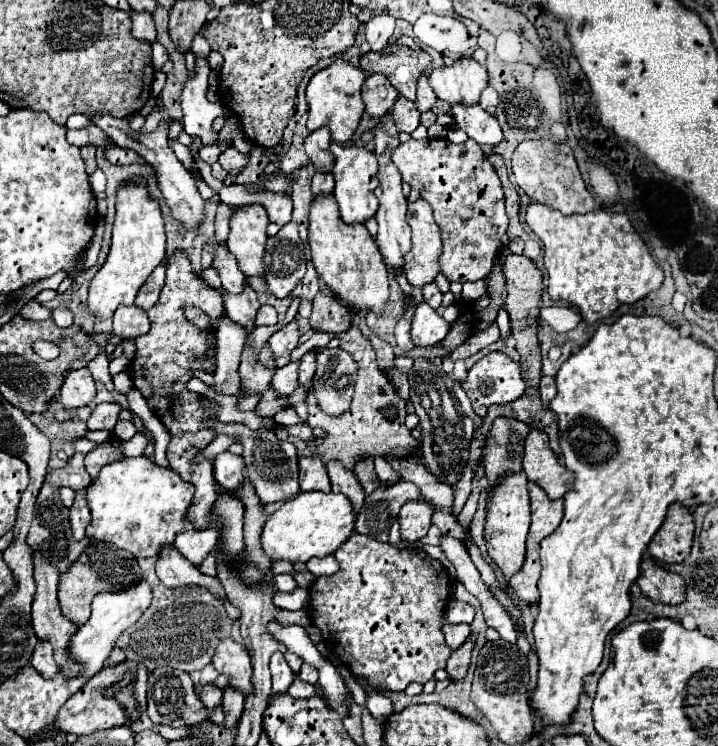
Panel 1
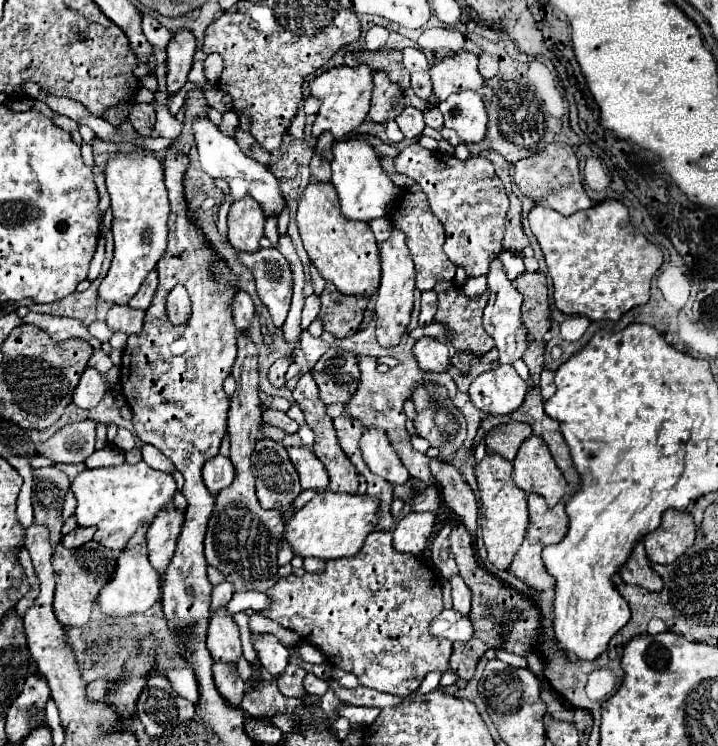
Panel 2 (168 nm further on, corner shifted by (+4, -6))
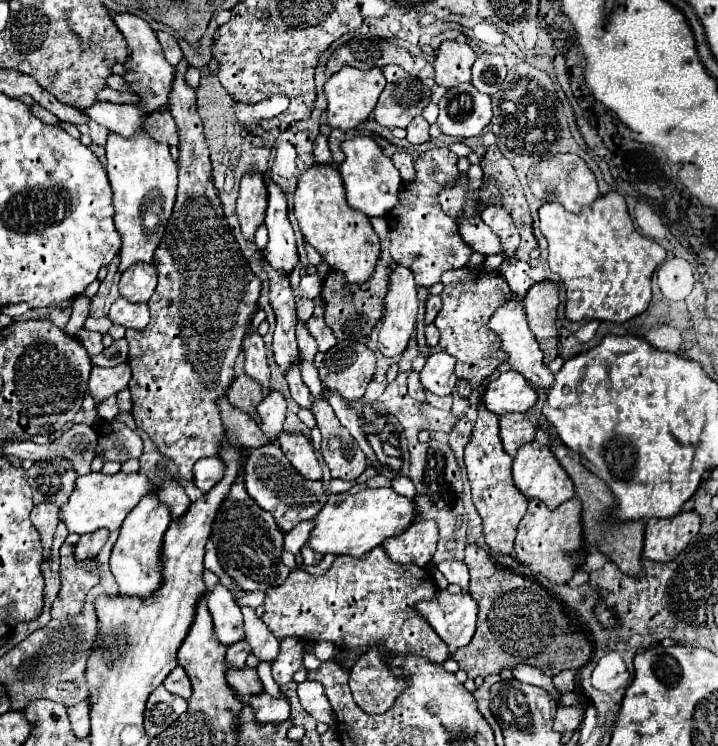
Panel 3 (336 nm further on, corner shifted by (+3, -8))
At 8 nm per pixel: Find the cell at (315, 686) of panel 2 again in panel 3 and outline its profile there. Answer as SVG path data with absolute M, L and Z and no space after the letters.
M300 682L298 684L298 698L302 702L302 708L312 716L316 718L318 722L324 722L330 726L330 730L336 728L336 720L334 720L334 714L332 714L332 708L328 706L328 700L324 698L324 688L316 682Z

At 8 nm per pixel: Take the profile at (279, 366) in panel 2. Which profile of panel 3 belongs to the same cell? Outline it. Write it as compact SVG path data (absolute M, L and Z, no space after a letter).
M272 392L268 398L264 398L258 404L258 416L260 416L260 430L264 432L264 438L270 442L276 442L280 432L282 432L282 424L286 418L286 400L280 392Z

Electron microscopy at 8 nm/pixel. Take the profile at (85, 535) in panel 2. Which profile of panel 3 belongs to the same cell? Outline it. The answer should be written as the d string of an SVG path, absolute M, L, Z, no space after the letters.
M96 530L92 534L80 536L80 542L76 544L76 558L78 560L92 560L98 556L102 546L106 544L110 532L108 530Z

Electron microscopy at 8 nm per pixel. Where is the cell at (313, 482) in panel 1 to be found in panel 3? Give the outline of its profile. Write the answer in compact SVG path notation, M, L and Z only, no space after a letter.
M282 432L278 442L284 456L304 478L322 480L322 466L312 450L308 436L304 436L302 432Z

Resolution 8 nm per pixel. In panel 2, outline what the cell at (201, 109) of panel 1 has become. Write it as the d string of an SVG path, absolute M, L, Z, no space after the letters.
M197 116L193 120L193 136L195 136L195 144L197 144L197 152L199 152L199 160L201 160L201 168L213 176L213 178L223 178L229 184L231 190L231 200L239 200L243 196L251 196L255 198L263 210L265 216L269 214L279 214L283 208L283 192L279 190L279 184L275 180L275 176L271 174L269 166L259 164L257 160L245 156L241 152L241 148L237 146L237 142L233 138L223 136L217 126L207 118L207 116Z

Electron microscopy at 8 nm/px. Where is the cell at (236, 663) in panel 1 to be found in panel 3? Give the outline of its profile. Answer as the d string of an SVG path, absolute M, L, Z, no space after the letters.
M216 584L214 590L208 592L206 606L214 618L214 632L224 646L232 646L244 638L242 612L228 588Z

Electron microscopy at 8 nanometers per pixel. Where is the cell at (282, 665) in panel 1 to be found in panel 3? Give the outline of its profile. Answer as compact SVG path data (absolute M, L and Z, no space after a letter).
M244 606L242 614L246 624L246 640L252 646L252 654L264 662L272 662L272 658L276 658L276 654L280 652L278 638L268 630L268 626L264 626L262 618L256 616L254 608Z

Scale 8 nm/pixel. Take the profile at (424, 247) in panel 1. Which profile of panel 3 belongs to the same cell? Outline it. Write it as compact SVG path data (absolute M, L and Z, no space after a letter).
M434 148L422 154L416 162L416 178L412 182L402 182L398 190L398 204L388 214L388 226L390 226L390 254L400 266L408 266L416 278L418 286L434 286L440 282L440 276L446 270L466 266L472 248L460 238L456 220L448 214L444 214L438 194L442 188L450 182L456 182L460 178L460 172L456 168L458 156L450 148Z

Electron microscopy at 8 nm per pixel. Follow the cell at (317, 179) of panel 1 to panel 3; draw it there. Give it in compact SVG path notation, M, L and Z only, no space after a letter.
M318 134L318 138L314 140L314 158L318 164L330 164L332 162L326 134Z

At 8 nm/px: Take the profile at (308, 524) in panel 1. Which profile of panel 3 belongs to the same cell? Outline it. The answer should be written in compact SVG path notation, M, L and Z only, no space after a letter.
M366 488L354 496L348 492L330 494L328 502L316 516L316 528L312 530L308 546L312 546L312 550L322 554L334 552L360 556L380 546L384 540L400 536L414 522L414 514L416 514L414 500L396 494L392 488L376 488L376 490Z

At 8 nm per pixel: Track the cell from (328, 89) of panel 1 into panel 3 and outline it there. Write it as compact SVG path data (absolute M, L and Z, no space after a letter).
M342 68L340 72L332 74L326 82L326 98L328 98L328 124L330 128L340 128L342 132L356 128L358 124L362 124L364 120L368 120L368 116L372 114L380 92L386 86L386 78L382 74L380 68L372 68L372 70L358 70L358 68Z

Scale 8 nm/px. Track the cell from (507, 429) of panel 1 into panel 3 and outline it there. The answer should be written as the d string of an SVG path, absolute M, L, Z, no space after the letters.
M520 412L514 414L504 414L500 418L500 438L504 444L504 450L510 456L516 456L516 450L522 444L528 444L534 440L536 426Z

